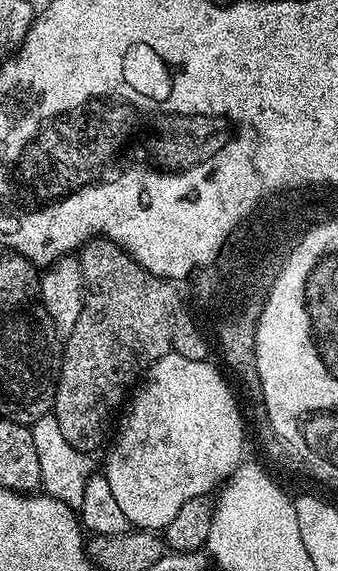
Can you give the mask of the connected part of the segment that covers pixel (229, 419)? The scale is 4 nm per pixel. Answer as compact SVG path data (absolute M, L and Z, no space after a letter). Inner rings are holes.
M166 355L162 359L158 359L154 364L148 366L142 377L142 384L135 390L136 398L132 401L132 410L128 413L128 418L124 421L124 426L120 429L120 434L111 442L110 448L107 450L108 458L104 461L102 472L104 478L110 483L110 492L113 493L115 501L122 506L122 512L126 514L129 526L136 529L147 529L149 531L167 530L168 524L174 519L174 515L178 515L178 511L184 504L190 503L190 499L202 497L211 494L212 488L223 486L238 465L240 465L244 456L244 429L246 431L246 422L242 416L241 406L238 404L237 394L234 392L233 386L224 382L224 377L218 370L208 361L195 361L194 359L186 359L182 355Z

